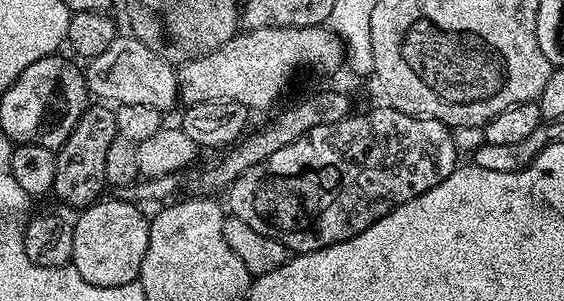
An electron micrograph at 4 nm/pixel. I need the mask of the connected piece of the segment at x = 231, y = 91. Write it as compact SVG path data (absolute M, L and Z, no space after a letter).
M313 25L303 29L252 29L235 35L216 51L191 61L183 61L178 70L178 99L183 106L196 103L223 101L240 103L251 111L266 109L286 89L286 84L294 77L297 69L315 69L318 73L330 73L333 69L343 68L344 46L338 36L329 28Z

